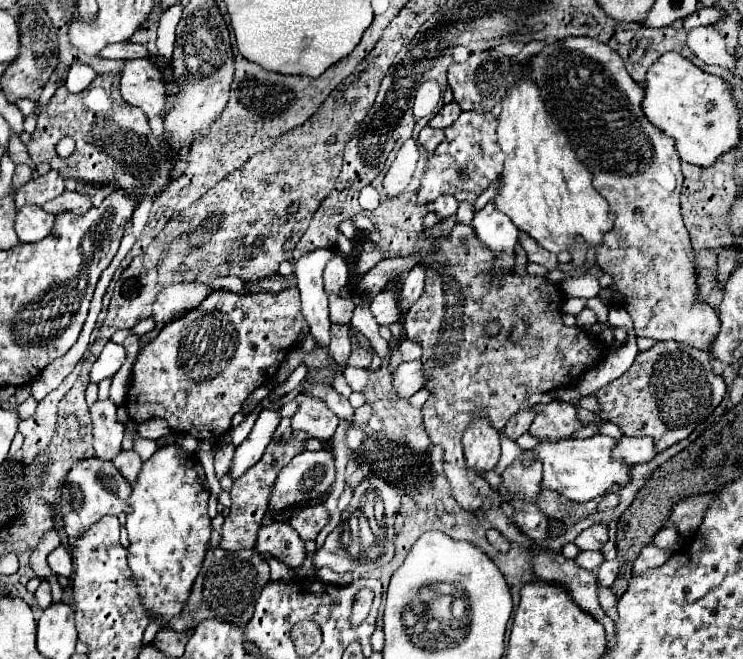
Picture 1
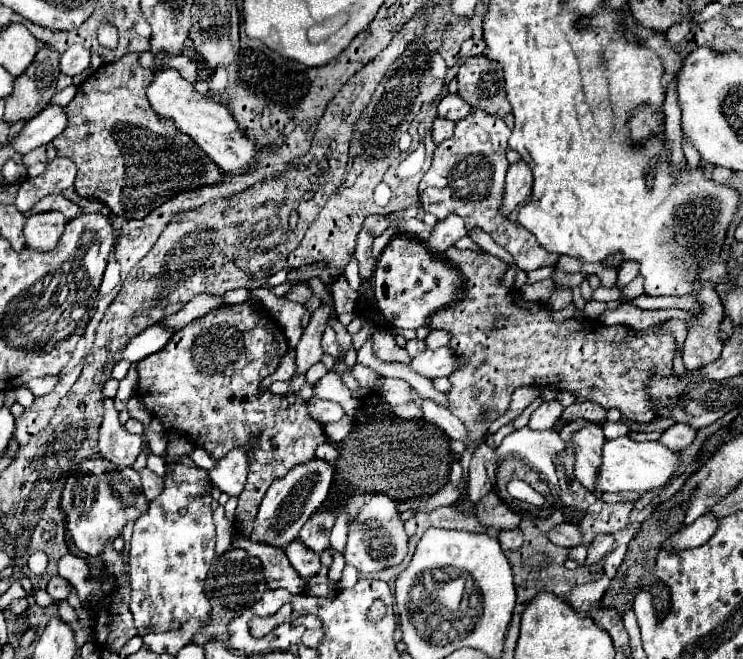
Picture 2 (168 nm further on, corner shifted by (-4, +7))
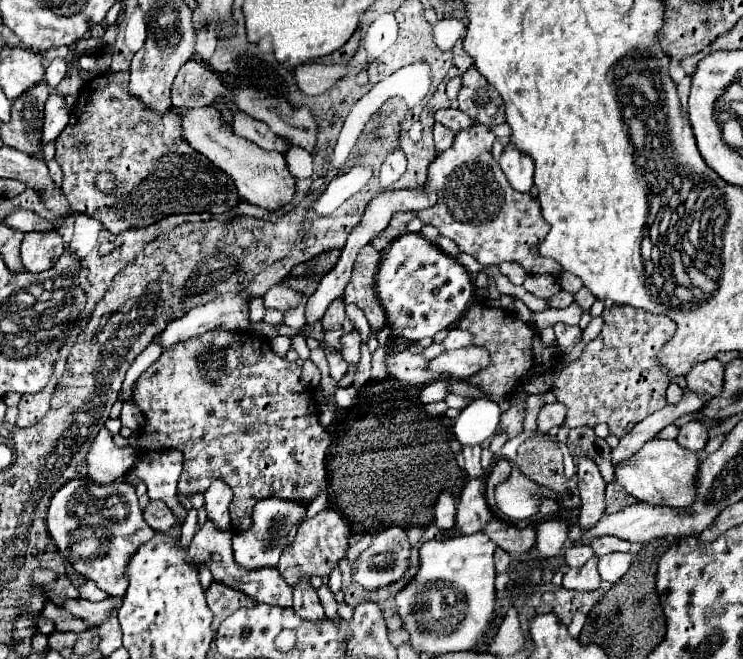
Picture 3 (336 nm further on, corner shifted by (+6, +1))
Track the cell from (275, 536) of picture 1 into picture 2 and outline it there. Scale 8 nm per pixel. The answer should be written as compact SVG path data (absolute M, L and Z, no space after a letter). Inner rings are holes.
M299 540L291 542L291 546L287 546L285 550L291 566L297 570L297 574L307 582L309 578L317 576L321 562L317 554L311 554L311 550L303 550L303 546L299 546Z

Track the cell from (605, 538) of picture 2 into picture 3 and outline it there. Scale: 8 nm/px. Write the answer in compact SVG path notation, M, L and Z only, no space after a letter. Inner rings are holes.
M595 554L593 560L587 560L581 568L569 568L567 574L563 576L563 586L573 588L573 590L595 590L601 584L601 578L597 574L597 560L599 556Z

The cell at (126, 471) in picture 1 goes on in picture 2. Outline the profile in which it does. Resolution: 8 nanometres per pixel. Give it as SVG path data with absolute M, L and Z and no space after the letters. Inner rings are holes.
M149 468L141 470L141 482L143 482L143 492L147 496L147 500L155 500L161 492L163 492L163 478L157 478Z

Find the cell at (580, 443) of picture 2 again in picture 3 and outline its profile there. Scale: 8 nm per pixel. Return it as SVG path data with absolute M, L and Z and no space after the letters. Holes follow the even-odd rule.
M579 458L577 462L577 488L581 494L579 526L591 528L605 512L605 480L591 458Z

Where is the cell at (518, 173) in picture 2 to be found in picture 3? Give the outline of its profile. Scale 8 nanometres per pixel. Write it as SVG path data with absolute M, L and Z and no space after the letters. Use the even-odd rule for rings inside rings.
M511 144L505 146L505 152L499 160L509 184L517 192L529 192L533 186L533 160L523 152L515 150Z

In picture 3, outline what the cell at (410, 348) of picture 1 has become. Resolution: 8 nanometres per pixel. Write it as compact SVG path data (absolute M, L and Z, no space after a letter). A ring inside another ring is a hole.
M451 328L441 344L443 344L445 350L469 346L469 344L471 344L471 334L469 334L469 332L463 332L463 330L457 330L457 328Z

